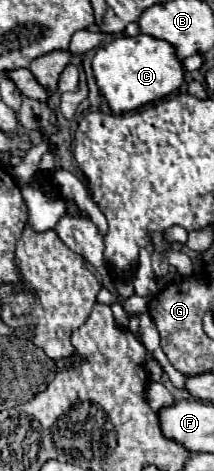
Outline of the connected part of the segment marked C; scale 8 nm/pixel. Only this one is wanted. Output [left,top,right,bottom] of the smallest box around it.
[93,33,185,113]

